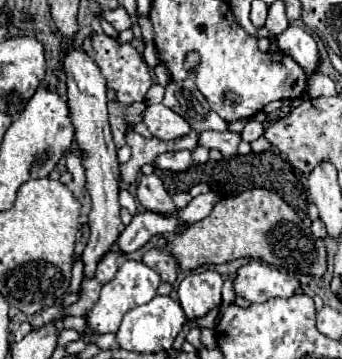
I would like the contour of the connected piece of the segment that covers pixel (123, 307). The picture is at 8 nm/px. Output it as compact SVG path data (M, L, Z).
M125 260L119 266L115 278L111 282L103 284L99 300L95 302L95 306L91 308L91 312L85 316L85 322L87 322L89 330L87 332L81 332L81 338L87 342L91 336L99 336L99 334L107 334L107 332L117 332L123 314L127 314L135 306L147 304L153 296L157 296L159 284L161 284L161 278L159 278L159 274L153 268L145 266L143 262Z

